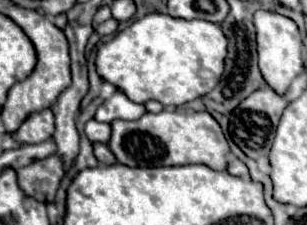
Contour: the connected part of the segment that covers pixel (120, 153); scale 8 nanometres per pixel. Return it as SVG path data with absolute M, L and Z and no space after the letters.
M162 110L160 114L146 112L142 118L126 122L126 120L112 120L112 136L110 136L110 150L120 164L126 166L180 166L180 164L206 164L212 170L226 170L226 154L230 152L228 142L218 126L218 122L208 112L184 112L178 114L176 110Z

